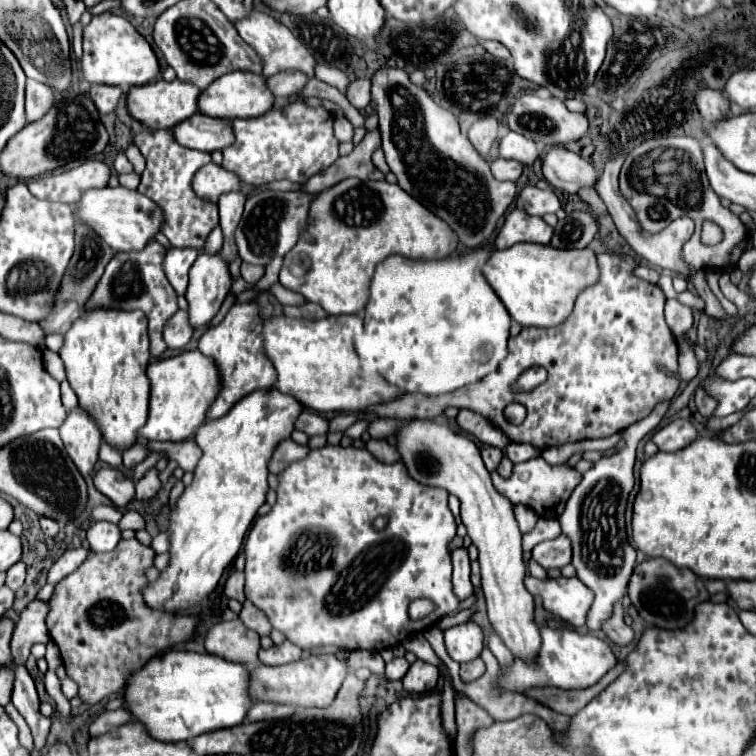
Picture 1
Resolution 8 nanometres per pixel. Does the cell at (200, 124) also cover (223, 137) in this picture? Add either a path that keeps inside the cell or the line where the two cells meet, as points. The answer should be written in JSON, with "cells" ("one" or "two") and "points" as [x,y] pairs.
{"cells":"one","points":[[218,133]]}

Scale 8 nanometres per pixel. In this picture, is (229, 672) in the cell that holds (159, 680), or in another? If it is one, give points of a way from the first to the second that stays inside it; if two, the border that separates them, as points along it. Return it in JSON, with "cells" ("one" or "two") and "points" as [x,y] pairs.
{"cells":"one","points":[[193,683]]}

